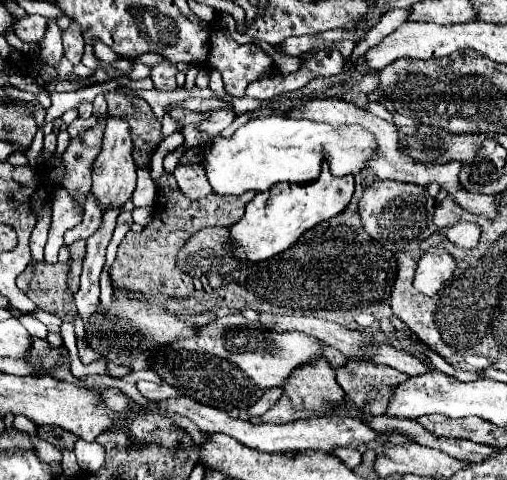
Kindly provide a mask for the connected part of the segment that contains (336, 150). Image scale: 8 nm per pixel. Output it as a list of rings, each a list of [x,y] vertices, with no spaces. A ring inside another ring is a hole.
[[[269,115],[251,119],[231,137],[211,137],[203,157],[203,169],[215,195],[243,195],[247,191],[269,191],[281,181],[309,183],[321,171],[321,159],[327,157],[333,175],[359,173],[375,151],[375,139],[363,127],[327,127],[307,119],[287,119]]]

